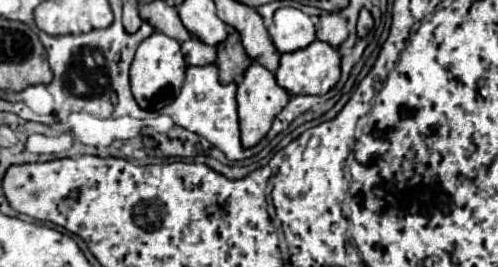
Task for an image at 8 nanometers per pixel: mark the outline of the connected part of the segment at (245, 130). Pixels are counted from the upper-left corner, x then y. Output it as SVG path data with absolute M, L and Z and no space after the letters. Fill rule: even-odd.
M252 64L246 72L244 72L244 80L242 84L238 84L238 118L240 118L240 140L244 148L252 148L256 146L270 130L272 120L276 118L276 114L288 104L290 94L278 86L276 78L272 72L268 72L264 66L260 64Z

